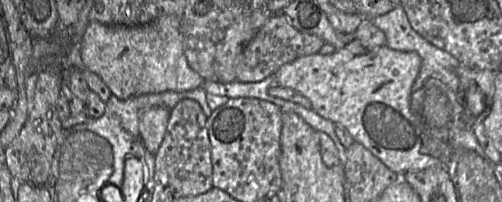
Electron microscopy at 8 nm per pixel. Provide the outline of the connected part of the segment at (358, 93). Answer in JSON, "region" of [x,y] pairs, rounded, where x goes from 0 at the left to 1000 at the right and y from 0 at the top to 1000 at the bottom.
{"region":[[[769,223],[723,267],[705,267],[687,238],[659,267],[627,262],[600,277],[558,327],[546,361],[548,416],[598,460],[620,505],[620,535],[667,619],[685,624],[705,698],[721,713],[775,837],[791,861],[835,847],[859,822],[888,822],[898,777],[898,713],[849,663],[843,604],[819,550],[821,421],[839,332],[839,287],[829,257],[801,257]]]}

